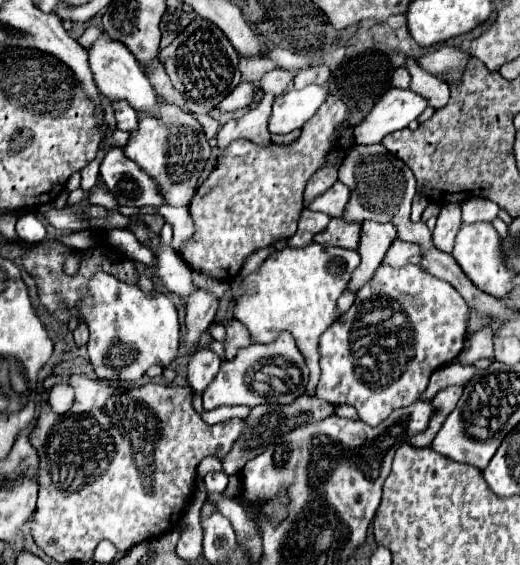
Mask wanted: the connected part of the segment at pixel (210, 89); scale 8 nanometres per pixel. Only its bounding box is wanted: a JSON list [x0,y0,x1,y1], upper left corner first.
[159,18,239,114]

